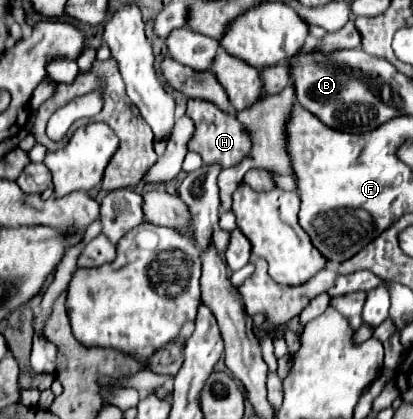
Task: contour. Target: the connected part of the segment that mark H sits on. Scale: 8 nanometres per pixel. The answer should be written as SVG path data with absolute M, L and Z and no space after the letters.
M190 99L188 101L188 115L196 123L196 131L188 143L188 149L196 151L206 165L208 163L222 163L224 167L232 167L250 151L250 137L234 113L224 113L216 105L212 105L204 99Z

